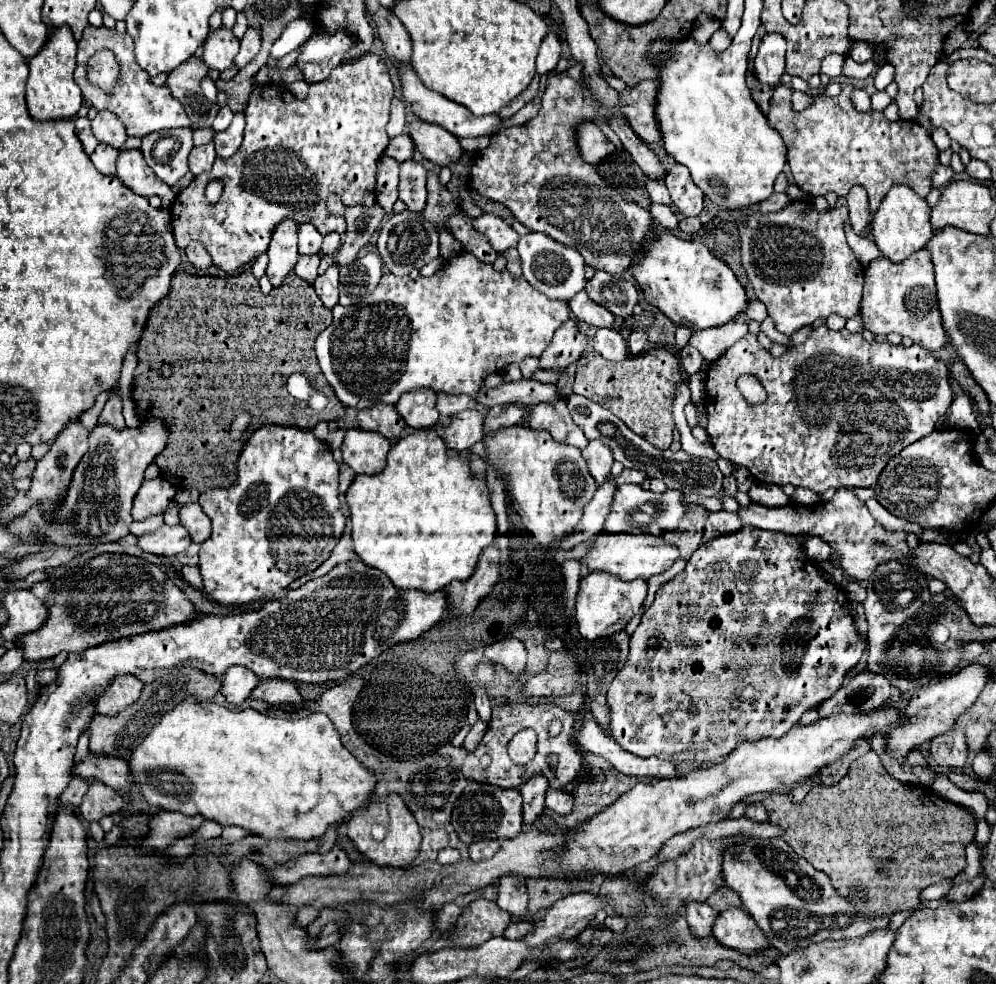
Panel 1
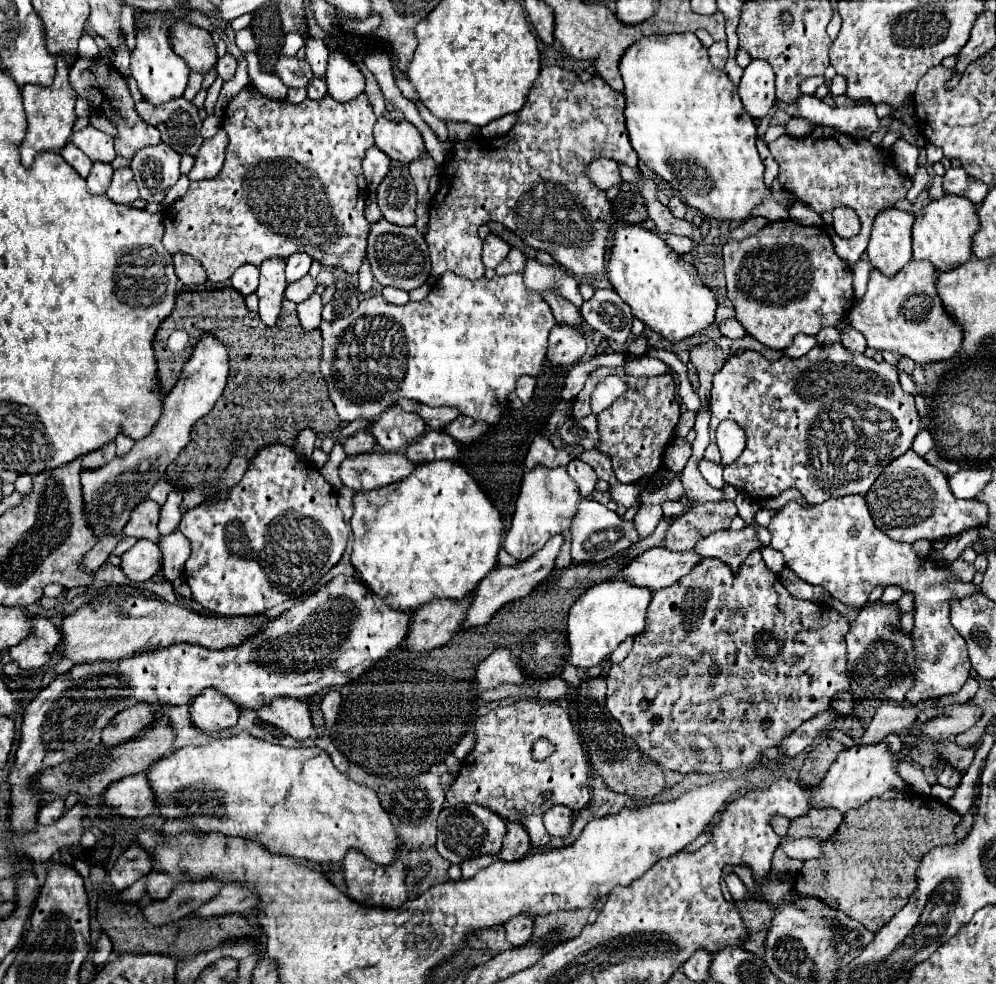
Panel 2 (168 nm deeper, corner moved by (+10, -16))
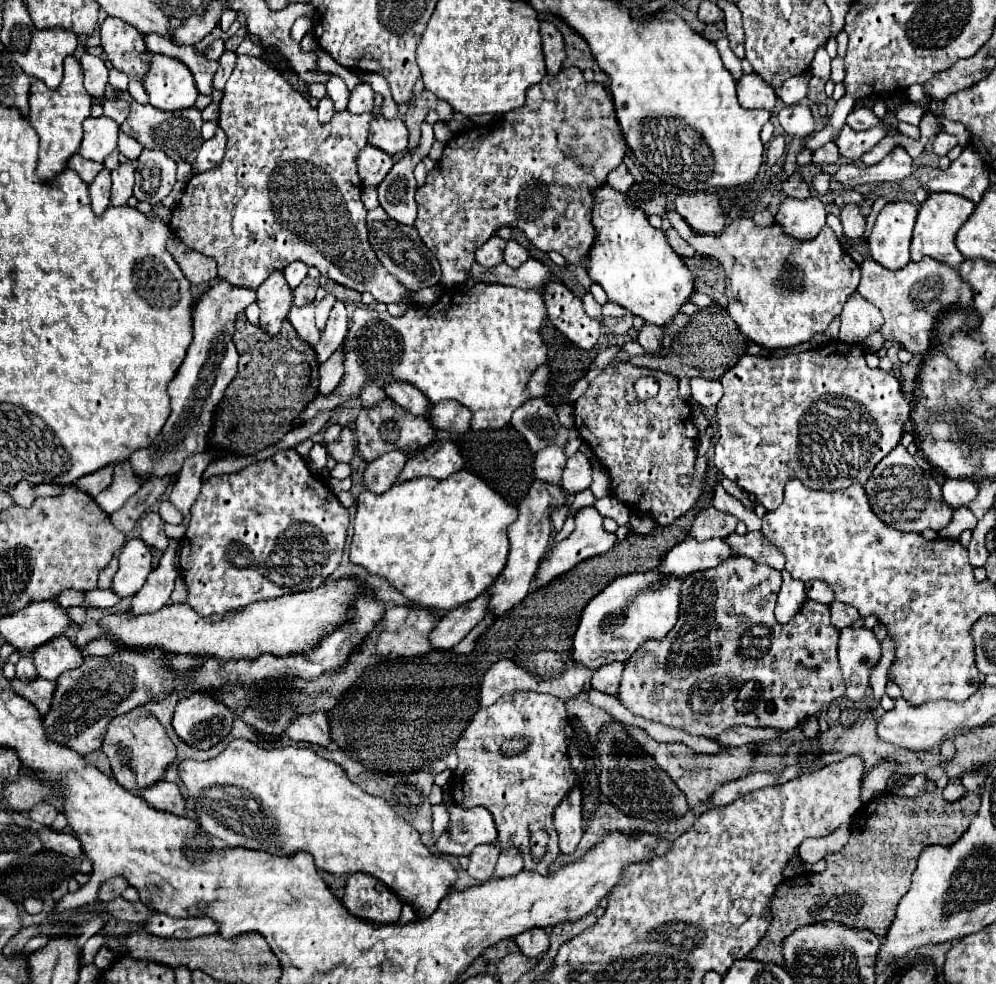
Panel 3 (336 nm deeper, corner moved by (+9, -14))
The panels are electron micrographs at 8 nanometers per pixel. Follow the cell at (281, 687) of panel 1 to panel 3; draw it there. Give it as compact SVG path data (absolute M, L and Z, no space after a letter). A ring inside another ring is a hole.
M313 712L313 714L303 714L301 718L293 718L293 722L289 722L289 726L285 728L285 734L295 742L305 740L319 746L327 746L331 742L327 716L323 712Z

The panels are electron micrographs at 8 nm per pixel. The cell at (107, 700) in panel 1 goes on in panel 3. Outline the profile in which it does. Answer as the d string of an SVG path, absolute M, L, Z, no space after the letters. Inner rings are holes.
M143 706L141 714L131 716L117 716L109 722L107 734L103 738L101 750L107 754L111 762L111 770L115 780L129 792L141 790L157 780L163 778L167 764L175 762L175 746L169 740L163 724Z

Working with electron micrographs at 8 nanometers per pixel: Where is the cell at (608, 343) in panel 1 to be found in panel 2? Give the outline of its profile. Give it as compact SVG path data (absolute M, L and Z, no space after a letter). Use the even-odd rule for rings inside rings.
M634 358L634 360L628 360L624 364L624 368L628 370L628 374L632 376L658 376L658 374L668 374L672 372L668 368L668 364L664 364L662 360L656 360L656 358Z

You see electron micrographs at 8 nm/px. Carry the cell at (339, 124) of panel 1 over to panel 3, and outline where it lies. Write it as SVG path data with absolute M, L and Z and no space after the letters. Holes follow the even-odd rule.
M239 56L223 90L219 114L219 126L227 134L227 152L221 166L195 174L187 182L181 202L173 208L171 232L189 248L213 258L219 278L233 286L257 290L273 270L283 270L287 264L301 260L347 288L371 292L377 302L397 302L407 290L381 266L371 250L365 226L367 208L361 202L357 154L369 144L371 120L371 112L349 114L343 110L321 124L317 110L275 68L267 66L261 58Z

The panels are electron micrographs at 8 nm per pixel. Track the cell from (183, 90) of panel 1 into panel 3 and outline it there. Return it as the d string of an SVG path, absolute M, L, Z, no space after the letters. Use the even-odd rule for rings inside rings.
M125 94L125 100L131 104L131 114L121 124L125 134L137 138L143 148L167 152L175 162L181 162L181 160L193 162L197 158L197 150L205 140L201 136L203 118L195 106L191 106L191 110L181 110L181 112L163 112L163 110L153 108L151 104L139 104L129 94Z

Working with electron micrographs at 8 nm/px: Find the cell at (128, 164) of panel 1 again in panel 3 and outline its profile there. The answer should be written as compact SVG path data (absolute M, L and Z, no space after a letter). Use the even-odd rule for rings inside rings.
M125 162L117 170L111 172L113 176L113 188L111 188L111 204L123 206L133 196L133 184L135 184L135 168Z

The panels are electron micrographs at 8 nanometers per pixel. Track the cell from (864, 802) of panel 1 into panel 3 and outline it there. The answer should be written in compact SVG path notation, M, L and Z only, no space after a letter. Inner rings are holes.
M931 768L927 778L937 784L935 792L919 794L915 798L883 792L873 802L865 804L863 810L871 810L871 814L859 812L855 816L849 842L843 846L843 852L825 856L827 868L823 872L801 874L777 886L771 898L773 920L761 942L749 952L749 958L783 964L781 940L799 926L823 920L837 920L851 928L869 928L873 934L881 938L885 936L895 918L899 900L911 886L911 874L915 870L919 852L929 844L947 846L949 842L955 842L967 830L979 810L977 794L969 794L957 802L945 802L941 788L949 778L943 768Z

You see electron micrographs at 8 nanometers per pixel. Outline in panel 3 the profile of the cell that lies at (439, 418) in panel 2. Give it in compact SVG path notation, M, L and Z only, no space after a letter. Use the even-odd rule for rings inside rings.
M393 382L389 386L385 386L385 392L387 396L397 402L399 406L407 408L411 414L417 414L417 416L425 416L429 418L429 410L431 410L431 402L411 384L407 382Z

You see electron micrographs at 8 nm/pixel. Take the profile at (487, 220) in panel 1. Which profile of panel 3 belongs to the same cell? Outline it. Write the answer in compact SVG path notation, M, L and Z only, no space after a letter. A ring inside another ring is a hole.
M499 236L489 238L479 250L477 250L477 264L491 268L497 266L499 262L503 262L503 250L505 250L505 240Z

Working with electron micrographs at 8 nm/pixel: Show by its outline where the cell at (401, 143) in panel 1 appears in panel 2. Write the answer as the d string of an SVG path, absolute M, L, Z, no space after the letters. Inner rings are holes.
M376 146L368 148L368 152L362 160L362 170L364 170L364 176L366 176L366 182L368 182L370 190L378 188L378 184L388 174L388 168L390 168L388 156L384 156L384 152L380 152Z

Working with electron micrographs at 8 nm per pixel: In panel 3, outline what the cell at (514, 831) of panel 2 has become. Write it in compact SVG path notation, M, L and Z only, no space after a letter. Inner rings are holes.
M505 848L499 854L497 860L497 868L495 868L495 876L503 878L503 876L513 876L517 872L523 870L523 854L517 848Z

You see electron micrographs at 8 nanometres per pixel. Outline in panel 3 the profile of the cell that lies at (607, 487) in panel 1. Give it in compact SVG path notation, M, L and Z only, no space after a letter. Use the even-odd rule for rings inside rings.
M485 590L481 596L471 600L469 604L461 604L449 610L441 622L431 632L431 644L437 650L449 650L459 644L487 614L489 610L489 592Z

